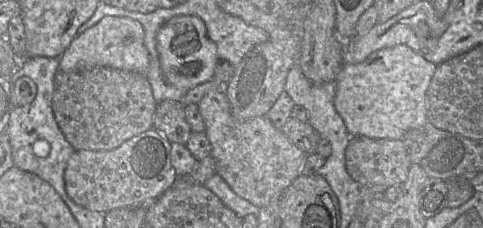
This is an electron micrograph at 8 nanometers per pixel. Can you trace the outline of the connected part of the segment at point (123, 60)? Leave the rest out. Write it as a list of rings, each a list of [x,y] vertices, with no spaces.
[[[105,16],[82,34],[75,36],[59,58],[59,69],[73,72],[93,67],[110,67],[146,74],[149,63],[142,24],[129,17]]]

